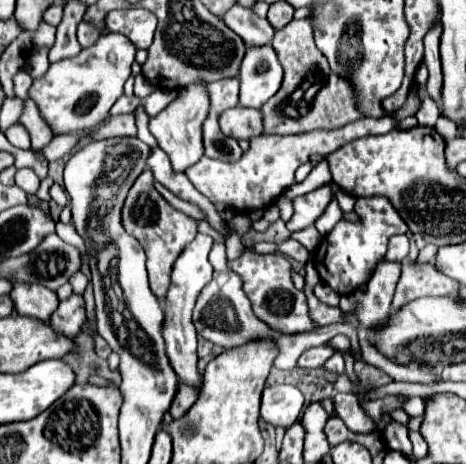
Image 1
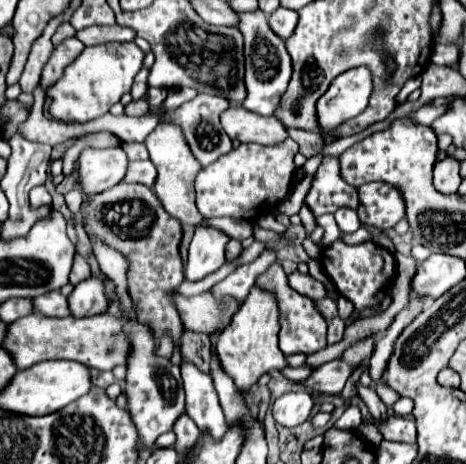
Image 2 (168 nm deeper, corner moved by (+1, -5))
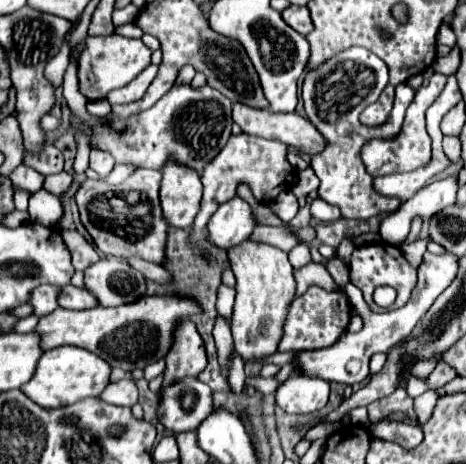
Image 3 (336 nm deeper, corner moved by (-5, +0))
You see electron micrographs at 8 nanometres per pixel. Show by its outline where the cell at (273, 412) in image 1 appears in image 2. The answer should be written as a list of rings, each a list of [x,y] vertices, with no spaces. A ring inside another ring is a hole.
[[[286,393],[272,405],[272,417],[278,425],[296,427],[310,417],[312,397],[308,393]]]

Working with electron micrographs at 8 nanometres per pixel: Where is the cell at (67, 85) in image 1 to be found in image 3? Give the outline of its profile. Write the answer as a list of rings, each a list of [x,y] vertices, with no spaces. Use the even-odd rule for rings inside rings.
[[[116,34],[88,38],[86,48],[78,60],[80,92],[88,100],[106,98],[110,90],[116,90],[116,88],[130,84],[144,68],[148,68],[150,66],[150,54],[152,54],[152,50],[142,40],[124,38],[124,36],[116,36]]]

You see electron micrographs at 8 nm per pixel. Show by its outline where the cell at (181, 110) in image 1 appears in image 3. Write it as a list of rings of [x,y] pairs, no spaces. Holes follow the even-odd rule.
[[[168,162],[162,170],[160,204],[168,226],[190,228],[202,198],[202,182],[196,170],[188,170],[176,162]]]

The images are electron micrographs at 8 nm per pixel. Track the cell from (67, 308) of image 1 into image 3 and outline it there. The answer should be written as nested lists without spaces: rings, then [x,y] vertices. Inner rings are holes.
[[[104,258],[86,270],[86,290],[92,292],[102,306],[120,306],[136,302],[146,294],[146,278],[122,258]]]

